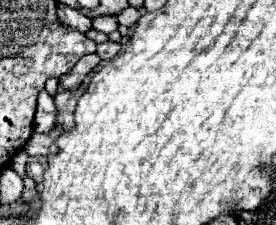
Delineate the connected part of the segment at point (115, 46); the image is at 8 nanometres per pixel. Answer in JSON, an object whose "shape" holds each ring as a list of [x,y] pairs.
{"shape":[[[114,41],[100,43],[98,49],[96,49],[96,53],[98,53],[102,59],[112,59],[118,51],[120,51],[120,43],[114,43]]]}

